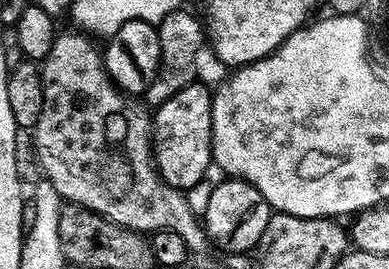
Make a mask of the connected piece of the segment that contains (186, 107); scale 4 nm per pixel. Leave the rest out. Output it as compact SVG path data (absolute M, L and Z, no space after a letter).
M203 82L192 83L186 89L174 93L170 101L166 101L161 107L155 108L154 122L152 125L152 150L156 160L156 167L172 187L186 192L202 181L209 174L208 167L213 166L212 161L212 91L204 88Z

